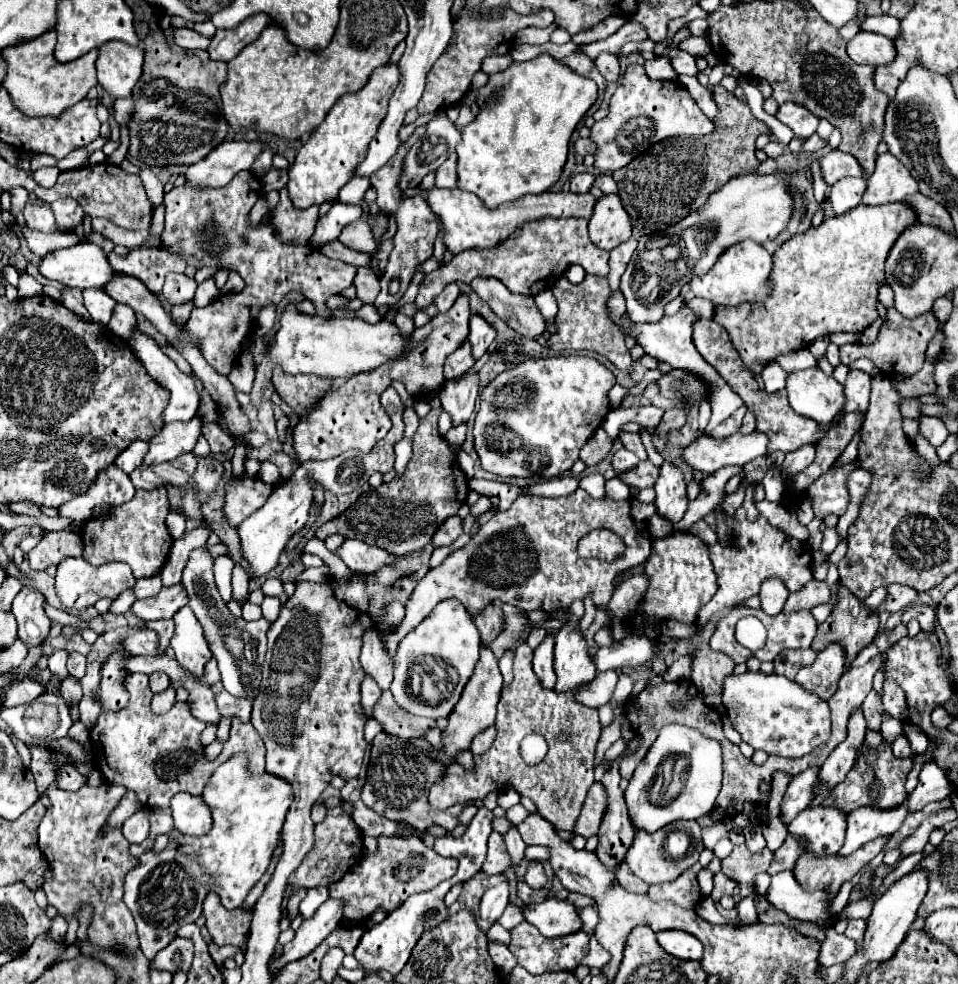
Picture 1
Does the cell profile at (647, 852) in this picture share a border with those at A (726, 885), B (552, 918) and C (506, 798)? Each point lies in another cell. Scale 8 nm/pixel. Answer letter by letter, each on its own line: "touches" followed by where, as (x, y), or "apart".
A: apart
B: apart
C: apart

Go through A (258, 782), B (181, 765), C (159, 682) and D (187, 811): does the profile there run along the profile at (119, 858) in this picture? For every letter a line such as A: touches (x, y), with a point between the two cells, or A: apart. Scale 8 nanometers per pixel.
A: touches (128, 907)
B: touches (116, 783)
C: apart
D: apart

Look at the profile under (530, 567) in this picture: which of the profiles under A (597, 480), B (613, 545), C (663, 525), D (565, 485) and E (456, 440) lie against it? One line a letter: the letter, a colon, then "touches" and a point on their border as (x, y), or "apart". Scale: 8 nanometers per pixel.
A: touches (590, 494)
B: touches (598, 557)
C: touches (647, 527)
D: touches (549, 496)
E: apart

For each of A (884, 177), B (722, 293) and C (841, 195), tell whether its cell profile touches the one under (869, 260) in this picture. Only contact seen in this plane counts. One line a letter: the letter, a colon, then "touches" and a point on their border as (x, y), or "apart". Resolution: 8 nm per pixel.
A: touches (881, 204)
B: touches (751, 302)
C: touches (849, 210)

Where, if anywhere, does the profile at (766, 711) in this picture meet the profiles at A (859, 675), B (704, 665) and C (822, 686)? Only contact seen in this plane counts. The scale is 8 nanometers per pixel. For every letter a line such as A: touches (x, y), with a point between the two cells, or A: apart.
A: touches (830, 728)
B: touches (722, 682)
C: touches (808, 691)

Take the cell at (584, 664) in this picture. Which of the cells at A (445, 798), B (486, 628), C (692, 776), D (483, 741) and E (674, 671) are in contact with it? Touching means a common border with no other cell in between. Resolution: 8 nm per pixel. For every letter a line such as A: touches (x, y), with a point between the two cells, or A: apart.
A: touches (563, 692)
B: apart
C: apart
D: apart
E: apart

